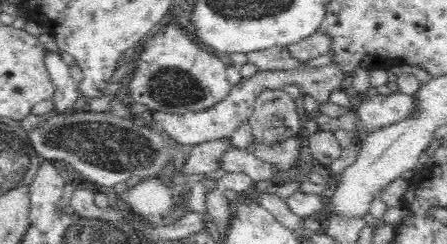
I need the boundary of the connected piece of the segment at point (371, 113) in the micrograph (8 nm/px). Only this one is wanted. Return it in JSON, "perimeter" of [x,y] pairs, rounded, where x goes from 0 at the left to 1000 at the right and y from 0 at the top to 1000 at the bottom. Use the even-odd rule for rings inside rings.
{"perimeter":[[[888,377],[872,389],[846,381],[834,398],[810,406],[796,451],[801,471],[801,520],[834,545],[852,520],[866,520],[911,480],[919,480],[933,455],[933,402]]]}

